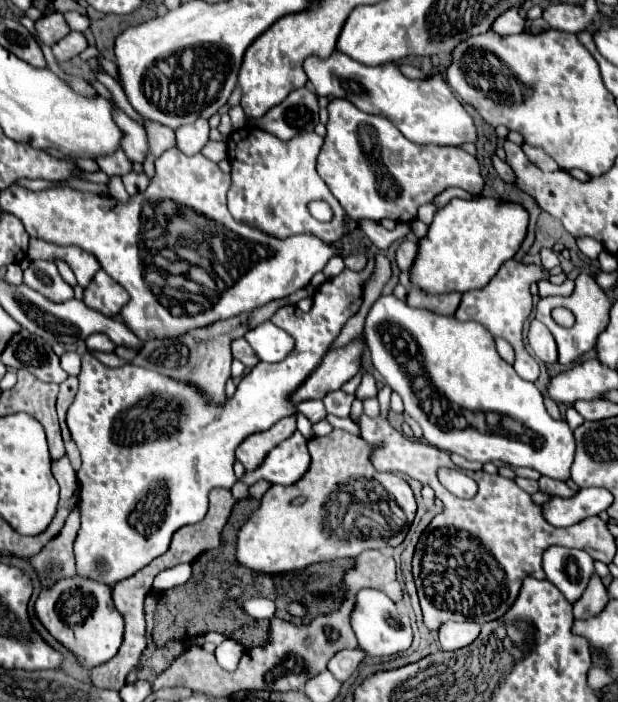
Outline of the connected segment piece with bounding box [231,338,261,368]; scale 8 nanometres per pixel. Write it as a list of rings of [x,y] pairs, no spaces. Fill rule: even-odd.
[[[245,338],[235,340],[231,348],[233,348],[233,358],[241,360],[247,368],[253,368],[253,366],[257,366],[257,364],[261,362],[261,360],[259,360],[259,356],[255,354],[255,350],[245,342]]]

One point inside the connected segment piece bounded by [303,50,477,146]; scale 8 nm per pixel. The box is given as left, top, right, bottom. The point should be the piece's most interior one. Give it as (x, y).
(425, 111)

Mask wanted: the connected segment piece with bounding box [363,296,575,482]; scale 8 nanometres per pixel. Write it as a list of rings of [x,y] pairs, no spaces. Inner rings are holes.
[[[381,296],[365,322],[365,342],[371,350],[373,366],[385,378],[385,382],[403,398],[405,412],[421,426],[423,438],[445,452],[455,452],[465,456],[467,460],[477,462],[507,462],[515,468],[533,468],[543,476],[555,480],[569,480],[569,470],[573,464],[575,454],[575,440],[573,432],[563,420],[553,420],[543,404],[543,394],[537,390],[533,382],[519,378],[511,364],[507,364],[495,350],[493,336],[477,322],[459,322],[455,316],[441,316],[429,312],[425,308],[411,308],[405,300],[395,296]],[[461,412],[497,412],[501,416],[509,416],[519,422],[525,432],[517,436],[503,436],[503,434],[481,434],[475,428],[459,430],[455,424],[457,414]]]

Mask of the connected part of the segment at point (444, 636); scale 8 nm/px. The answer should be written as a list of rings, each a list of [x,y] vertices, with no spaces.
[[[445,622],[439,628],[441,650],[459,650],[479,636],[481,626],[475,622]]]

